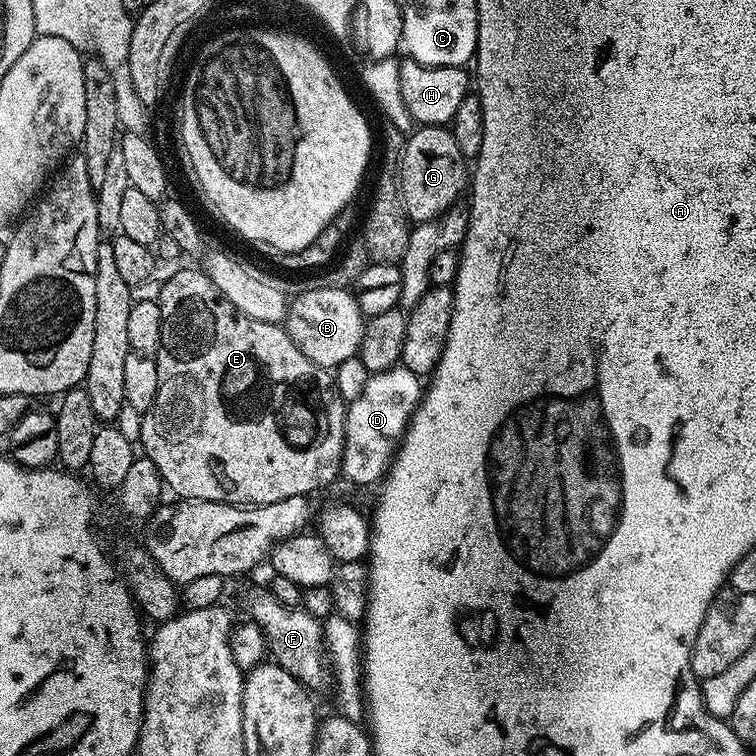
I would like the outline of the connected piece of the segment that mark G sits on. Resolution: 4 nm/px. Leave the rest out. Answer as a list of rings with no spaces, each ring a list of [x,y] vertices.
[[[420,126],[403,141],[400,154],[400,193],[413,225],[435,221],[470,180],[466,157],[458,150],[451,131],[444,126]]]

